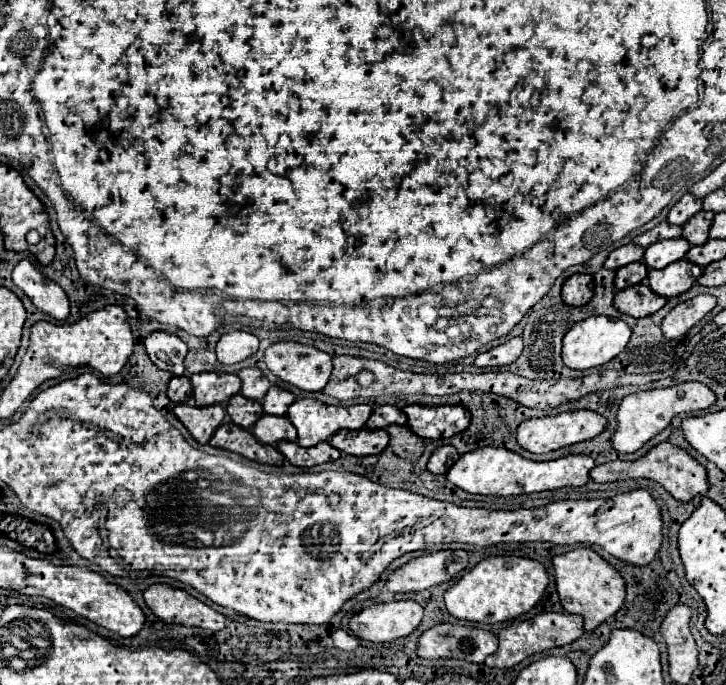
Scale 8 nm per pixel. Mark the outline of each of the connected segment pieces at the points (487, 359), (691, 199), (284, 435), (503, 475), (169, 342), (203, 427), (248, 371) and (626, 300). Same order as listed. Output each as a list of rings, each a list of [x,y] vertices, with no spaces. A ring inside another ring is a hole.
[[[517,336],[517,338],[511,338],[507,340],[505,344],[499,344],[483,354],[479,354],[475,358],[475,366],[479,368],[489,368],[489,366],[507,366],[511,364],[513,360],[519,358],[519,354],[523,352],[523,340]]]
[[[687,192],[687,194],[683,194],[681,200],[671,208],[667,222],[669,222],[669,224],[679,224],[679,226],[683,226],[691,216],[695,216],[695,214],[701,210],[701,206],[703,206],[703,200],[701,200],[701,198],[695,198],[693,194]]]
[[[263,414],[261,420],[257,420],[257,424],[253,426],[253,434],[257,436],[257,440],[261,440],[261,444],[271,444],[271,446],[275,446],[281,440],[291,440],[291,442],[297,440],[295,426],[287,416]]]
[[[477,448],[463,454],[447,472],[447,480],[469,494],[485,496],[519,496],[543,490],[557,490],[563,486],[585,486],[589,482],[589,470],[595,468],[595,460],[589,456],[563,456],[551,462],[533,462],[505,448]]]
[[[151,332],[145,338],[145,348],[149,358],[153,360],[153,364],[161,370],[169,370],[175,376],[183,374],[183,360],[187,354],[187,344],[167,332]]]
[[[177,404],[173,412],[199,444],[207,444],[211,440],[211,436],[215,434],[215,430],[219,428],[225,416],[225,410],[221,404],[203,406],[203,408],[189,406],[189,404]]]
[[[243,368],[237,374],[241,378],[241,394],[249,400],[263,400],[267,390],[271,388],[271,382],[265,378],[263,370],[259,368]]]
[[[647,284],[629,286],[615,294],[615,308],[633,318],[643,318],[657,312],[667,300],[657,296]]]

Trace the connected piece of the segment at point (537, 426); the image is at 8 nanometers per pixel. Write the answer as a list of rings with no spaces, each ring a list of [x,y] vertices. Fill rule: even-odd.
[[[575,410],[575,412],[563,412],[557,416],[545,416],[545,418],[531,418],[525,420],[519,428],[517,428],[517,442],[523,450],[535,452],[535,454],[547,454],[553,450],[561,450],[565,446],[571,444],[579,444],[585,440],[595,438],[597,434],[601,434],[607,426],[605,416],[591,412],[591,410]]]

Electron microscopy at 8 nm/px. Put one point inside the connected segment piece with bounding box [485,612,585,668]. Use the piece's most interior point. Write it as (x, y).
(548, 630)

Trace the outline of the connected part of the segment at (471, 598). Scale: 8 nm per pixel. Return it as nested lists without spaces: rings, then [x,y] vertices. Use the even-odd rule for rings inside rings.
[[[489,556],[445,592],[445,604],[449,614],[459,620],[501,624],[529,612],[543,596],[547,584],[545,566],[537,560],[521,556]]]

